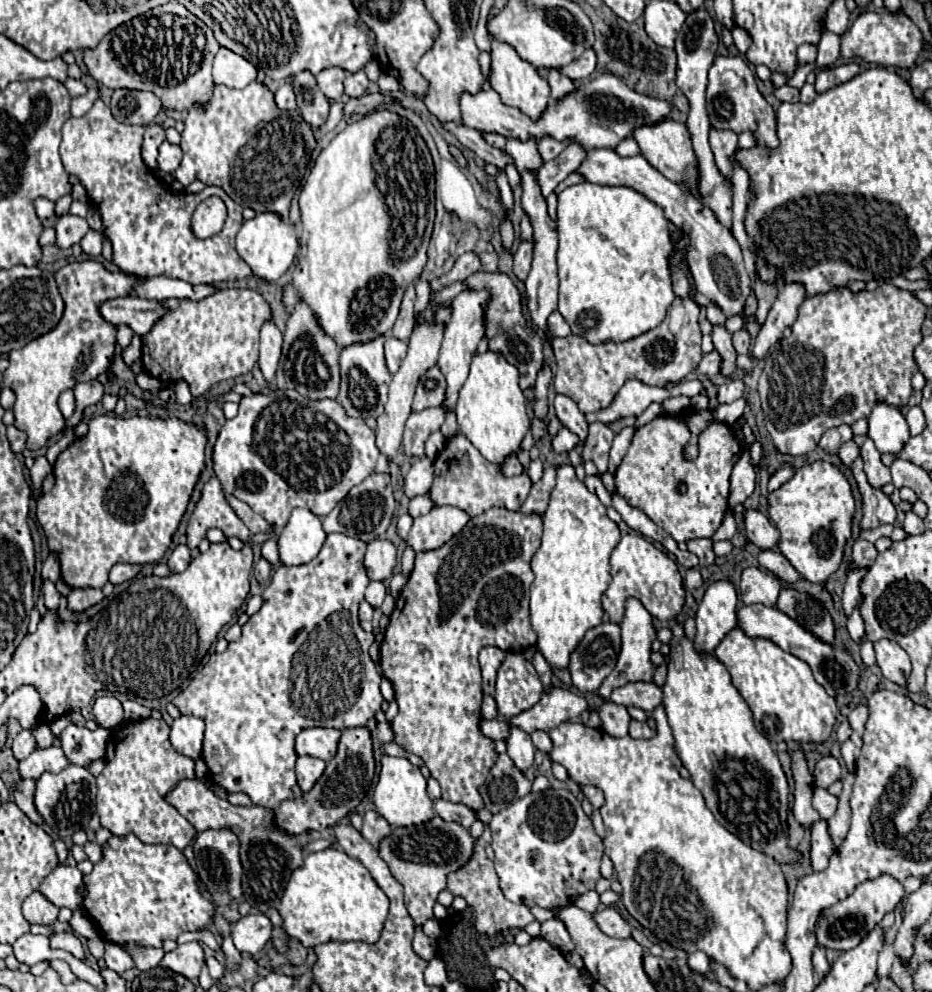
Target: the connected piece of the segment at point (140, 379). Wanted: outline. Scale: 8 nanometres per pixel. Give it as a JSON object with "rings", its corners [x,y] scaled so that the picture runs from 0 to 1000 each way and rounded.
{"rings":[[[153,374],[152,376],[145,378],[146,385],[150,391],[159,394],[171,394],[173,392],[172,383],[163,380],[159,375]]]}

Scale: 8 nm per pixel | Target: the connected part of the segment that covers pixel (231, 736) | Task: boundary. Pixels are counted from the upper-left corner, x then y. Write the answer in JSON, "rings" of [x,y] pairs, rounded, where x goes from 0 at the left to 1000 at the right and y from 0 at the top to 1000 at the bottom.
{"rings":[[[354,537],[345,555],[333,568],[320,570],[320,572],[309,572],[309,570],[296,572],[290,590],[283,592],[283,598],[281,598],[283,610],[260,632],[260,642],[253,648],[245,648],[245,654],[240,658],[225,660],[225,666],[219,670],[219,674],[215,674],[212,680],[204,685],[202,693],[185,705],[185,709],[193,715],[195,721],[215,723],[221,729],[221,739],[219,739],[219,749],[217,749],[217,765],[223,773],[223,785],[232,793],[236,793],[238,797],[264,799],[270,805],[273,811],[279,811],[279,814],[285,814],[285,816],[298,814],[300,807],[315,803],[313,801],[313,793],[318,791],[315,745],[324,735],[328,735],[328,733],[358,733],[358,735],[367,737],[367,735],[373,735],[373,733],[388,733],[408,715],[408,709],[412,705],[410,699],[408,699],[408,678],[406,678],[406,674],[403,674],[403,670],[401,670],[401,666],[395,658],[397,650],[401,648],[401,638],[393,638],[384,628],[384,608],[391,604],[391,594],[397,588],[397,584],[391,576],[391,570],[388,570],[391,557],[393,557],[393,547],[388,543],[373,541],[369,537]]]}

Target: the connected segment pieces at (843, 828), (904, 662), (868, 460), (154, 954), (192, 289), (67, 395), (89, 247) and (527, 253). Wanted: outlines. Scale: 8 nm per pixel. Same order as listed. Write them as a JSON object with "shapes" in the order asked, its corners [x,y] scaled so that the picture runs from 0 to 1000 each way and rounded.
{"shapes":[[[[908,779],[908,783],[903,785],[906,789],[906,799],[899,803],[899,816],[897,820],[888,826],[888,840],[895,848],[895,852],[899,854],[906,846],[908,846],[908,840],[912,836],[912,811],[910,811],[910,803],[912,803],[912,795],[914,795],[914,789],[916,789],[916,781],[914,779]]],[[[955,644],[940,646],[938,656],[940,656],[940,668],[946,674],[946,680],[970,693],[972,682],[976,678],[974,658],[961,646],[955,646]]],[[[931,441],[923,451],[923,459],[927,463],[927,477],[936,491],[948,491],[955,487],[955,473],[944,465],[944,455],[940,453],[938,445]]],[[[137,957],[137,961],[144,965],[146,975],[150,979],[159,979],[172,973],[176,965],[176,957]]],[[[163,279],[163,281],[155,281],[152,287],[146,287],[144,289],[144,295],[139,297],[146,297],[146,299],[155,299],[155,301],[204,301],[204,303],[217,303],[230,295],[234,295],[236,291],[230,289],[230,287],[206,287],[206,285],[200,285],[200,283],[193,283],[193,281],[182,281],[182,279]]],[[[73,392],[73,394],[69,394],[67,398],[64,398],[64,404],[62,404],[62,408],[64,408],[64,414],[67,414],[67,418],[73,422],[73,420],[77,420],[77,416],[82,414],[82,402],[79,402],[79,396]]],[[[97,231],[97,233],[92,235],[92,239],[86,243],[86,247],[88,247],[88,251],[90,251],[92,257],[103,259],[103,257],[107,257],[107,253],[109,253],[109,239],[107,239],[107,235],[103,235],[103,233]]],[[[558,243],[558,249],[552,257],[552,275],[556,281],[564,281],[571,269],[571,255],[573,255],[573,243]]]]}

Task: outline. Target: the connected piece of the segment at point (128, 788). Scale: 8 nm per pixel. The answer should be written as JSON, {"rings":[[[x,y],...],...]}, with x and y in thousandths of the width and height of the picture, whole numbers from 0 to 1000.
{"rings":[[[155,725],[135,729],[127,737],[120,737],[116,749],[114,773],[103,783],[105,803],[103,816],[109,834],[118,836],[122,842],[144,840],[152,850],[180,850],[197,856],[210,842],[210,836],[176,807],[176,801],[193,787],[208,783],[208,767],[189,759],[180,747],[182,733],[178,727]]]}

